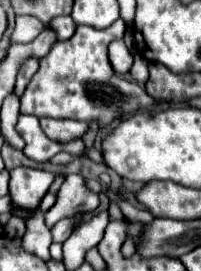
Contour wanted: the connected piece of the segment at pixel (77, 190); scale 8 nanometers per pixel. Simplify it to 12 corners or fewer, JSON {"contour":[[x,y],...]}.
{"contour":[[80,173],[66,175],[46,225],[98,207],[98,195]]}

